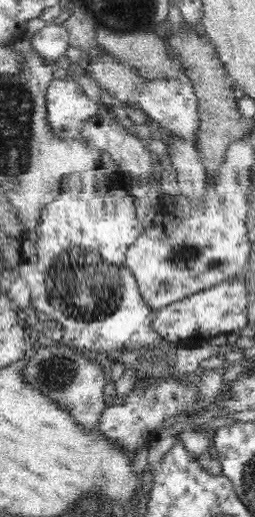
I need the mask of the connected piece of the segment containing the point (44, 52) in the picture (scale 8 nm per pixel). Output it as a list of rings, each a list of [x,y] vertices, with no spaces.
[[[47,25],[29,36],[30,44],[41,58],[50,62],[66,55],[69,49],[69,33],[63,25]]]

